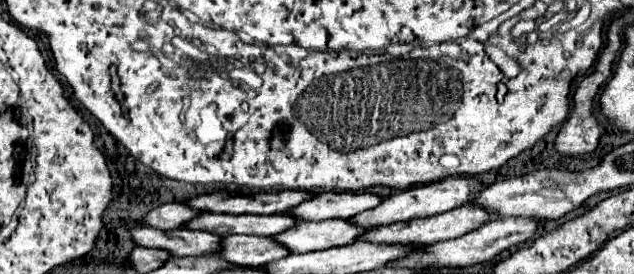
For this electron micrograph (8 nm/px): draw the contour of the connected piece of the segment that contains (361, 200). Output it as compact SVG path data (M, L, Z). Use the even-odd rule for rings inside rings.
M324 191L314 199L298 205L290 213L304 221L324 221L324 219L350 219L362 211L374 209L382 203L382 195L376 193L334 193Z

